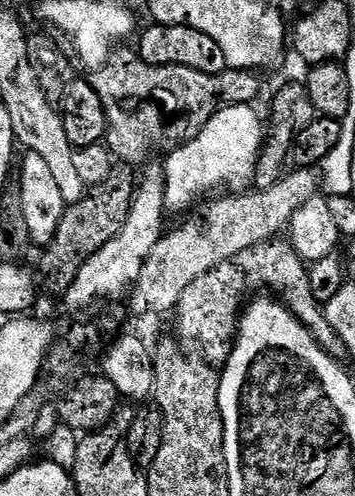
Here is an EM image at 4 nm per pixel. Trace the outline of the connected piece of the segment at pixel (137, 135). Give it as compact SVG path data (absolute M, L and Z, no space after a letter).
M114 49L107 64L96 67L92 71L91 81L95 92L99 92L99 100L103 100L103 108L107 112L107 132L104 145L113 153L118 163L129 163L140 167L140 162L148 163L156 150L170 152L178 146L187 145L189 141L203 131L204 126L217 112L229 105L247 105L256 103L261 94L261 82L252 70L231 70L223 72L195 72L195 68L182 66L152 66L141 58L136 49Z

